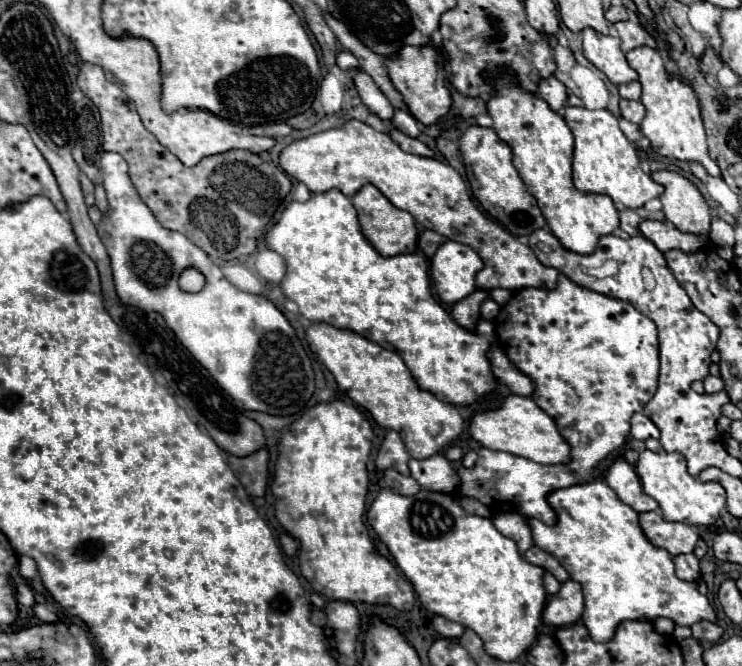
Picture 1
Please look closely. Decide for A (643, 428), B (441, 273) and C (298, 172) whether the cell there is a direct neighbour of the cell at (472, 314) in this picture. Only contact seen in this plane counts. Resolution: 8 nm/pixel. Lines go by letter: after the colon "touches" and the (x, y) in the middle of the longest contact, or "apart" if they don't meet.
A: apart
B: touches (462, 297)
C: touches (484, 290)

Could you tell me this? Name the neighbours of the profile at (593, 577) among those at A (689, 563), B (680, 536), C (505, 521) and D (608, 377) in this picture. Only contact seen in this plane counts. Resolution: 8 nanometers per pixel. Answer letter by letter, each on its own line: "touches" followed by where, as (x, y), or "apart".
A: touches (677, 575)
B: touches (649, 540)
C: touches (531, 532)
D: touches (552, 507)

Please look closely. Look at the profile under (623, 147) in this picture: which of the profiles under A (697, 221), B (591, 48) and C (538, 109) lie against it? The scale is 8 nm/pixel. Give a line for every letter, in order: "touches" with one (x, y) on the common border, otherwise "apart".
A: touches (657, 183)
B: apart
C: touches (572, 166)

